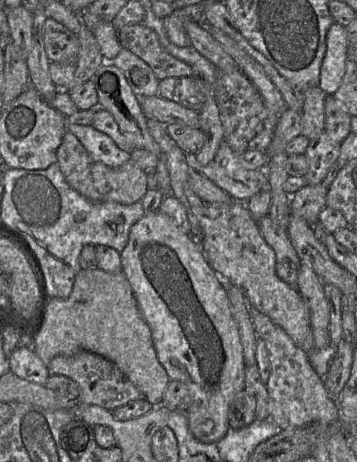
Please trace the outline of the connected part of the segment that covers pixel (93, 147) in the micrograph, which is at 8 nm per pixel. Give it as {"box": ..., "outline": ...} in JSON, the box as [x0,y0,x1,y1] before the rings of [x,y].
{"box":[67,123,131,167],"outline":[[[68,123],[67,131],[79,139],[94,161],[108,167],[119,167],[131,159],[130,153],[121,150],[112,138],[91,125]]]}

